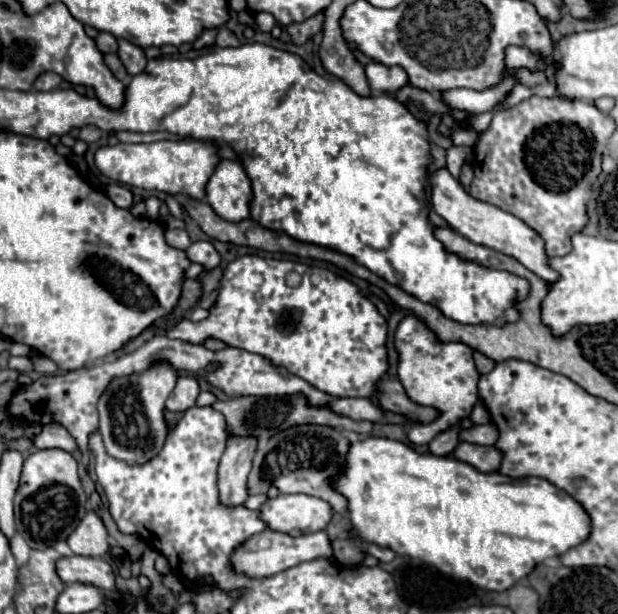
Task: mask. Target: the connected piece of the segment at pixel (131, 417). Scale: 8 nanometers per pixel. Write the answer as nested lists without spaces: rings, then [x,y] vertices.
[[[161,363],[155,365],[153,369],[141,373],[141,375],[131,375],[131,377],[121,377],[113,379],[113,383],[107,387],[107,391],[99,399],[99,433],[103,437],[105,449],[113,459],[125,461],[127,465],[145,465],[151,459],[159,455],[167,441],[167,423],[165,423],[165,401],[171,395],[173,387],[177,381],[177,373],[173,367]]]

